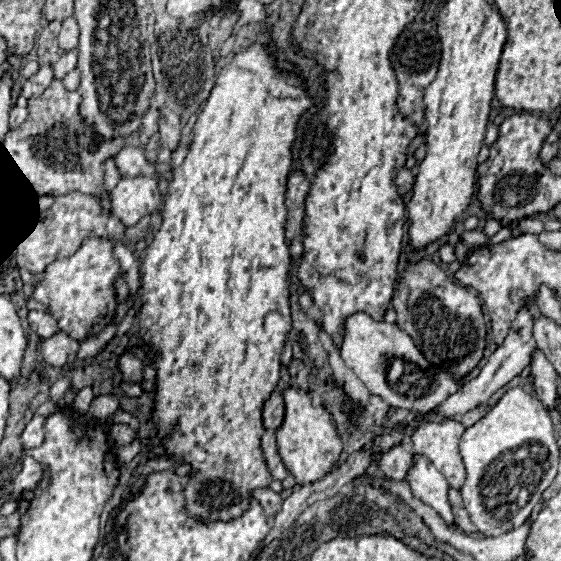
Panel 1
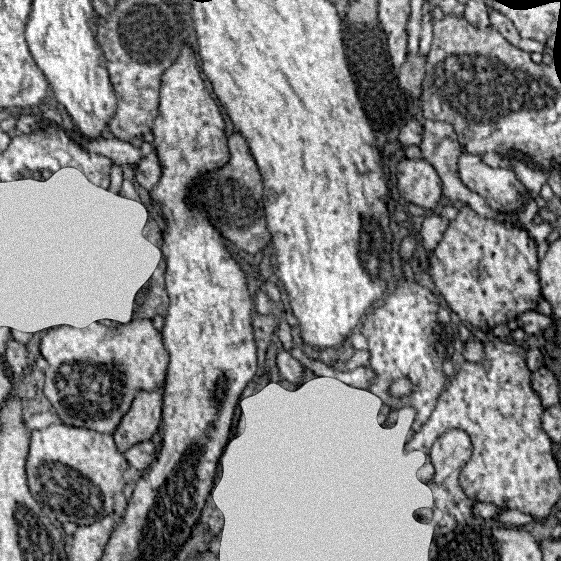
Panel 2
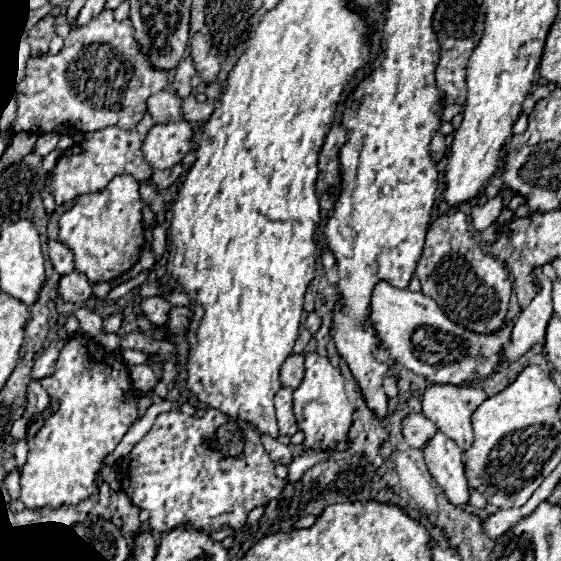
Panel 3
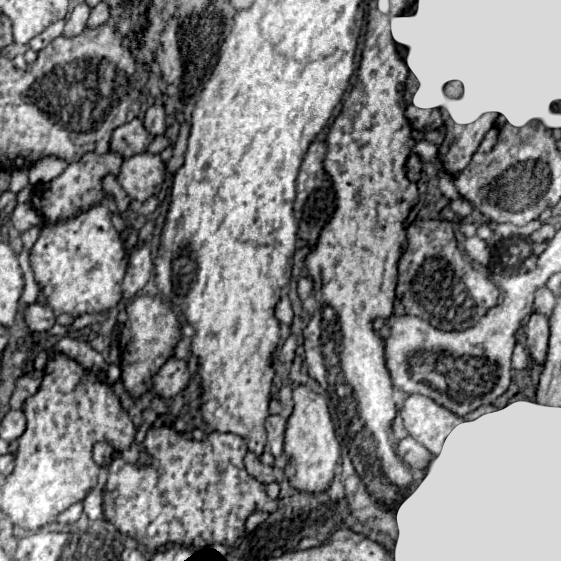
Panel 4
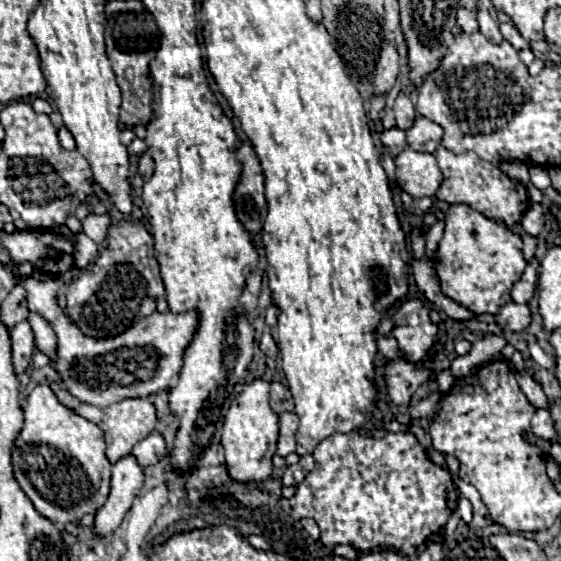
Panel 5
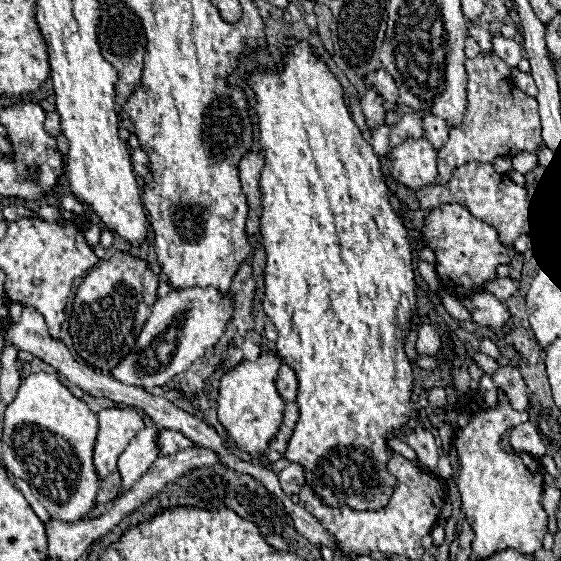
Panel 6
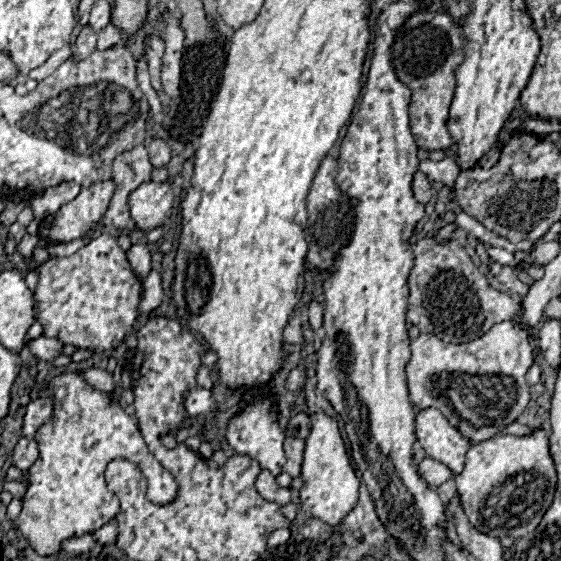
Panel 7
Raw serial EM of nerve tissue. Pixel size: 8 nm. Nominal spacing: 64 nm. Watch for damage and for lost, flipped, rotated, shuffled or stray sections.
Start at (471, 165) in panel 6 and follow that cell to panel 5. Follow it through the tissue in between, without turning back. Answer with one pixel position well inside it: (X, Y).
(483, 186)

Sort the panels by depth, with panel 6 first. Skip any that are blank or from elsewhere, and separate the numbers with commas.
6, 1, 3, 5, 4, 7, 2

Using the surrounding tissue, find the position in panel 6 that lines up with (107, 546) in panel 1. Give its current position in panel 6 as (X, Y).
(457, 512)

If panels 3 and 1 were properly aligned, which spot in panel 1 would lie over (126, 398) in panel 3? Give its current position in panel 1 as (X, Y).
(113, 459)

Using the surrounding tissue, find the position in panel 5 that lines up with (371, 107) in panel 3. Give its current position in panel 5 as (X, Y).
(212, 126)

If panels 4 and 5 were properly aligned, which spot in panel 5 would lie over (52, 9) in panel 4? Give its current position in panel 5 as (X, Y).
(508, 9)

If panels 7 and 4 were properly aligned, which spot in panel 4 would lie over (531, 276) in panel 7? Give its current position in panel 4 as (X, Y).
(520, 262)

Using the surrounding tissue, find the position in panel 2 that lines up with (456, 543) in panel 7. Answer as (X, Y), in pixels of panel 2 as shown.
(123, 527)

